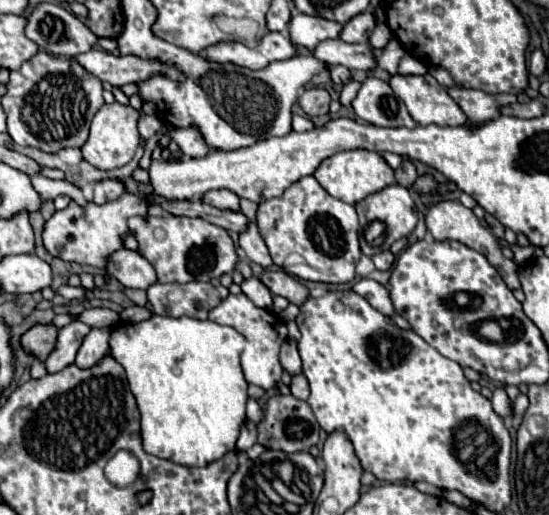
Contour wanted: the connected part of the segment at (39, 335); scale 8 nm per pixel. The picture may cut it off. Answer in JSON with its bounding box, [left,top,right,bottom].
[20,324,58,362]

